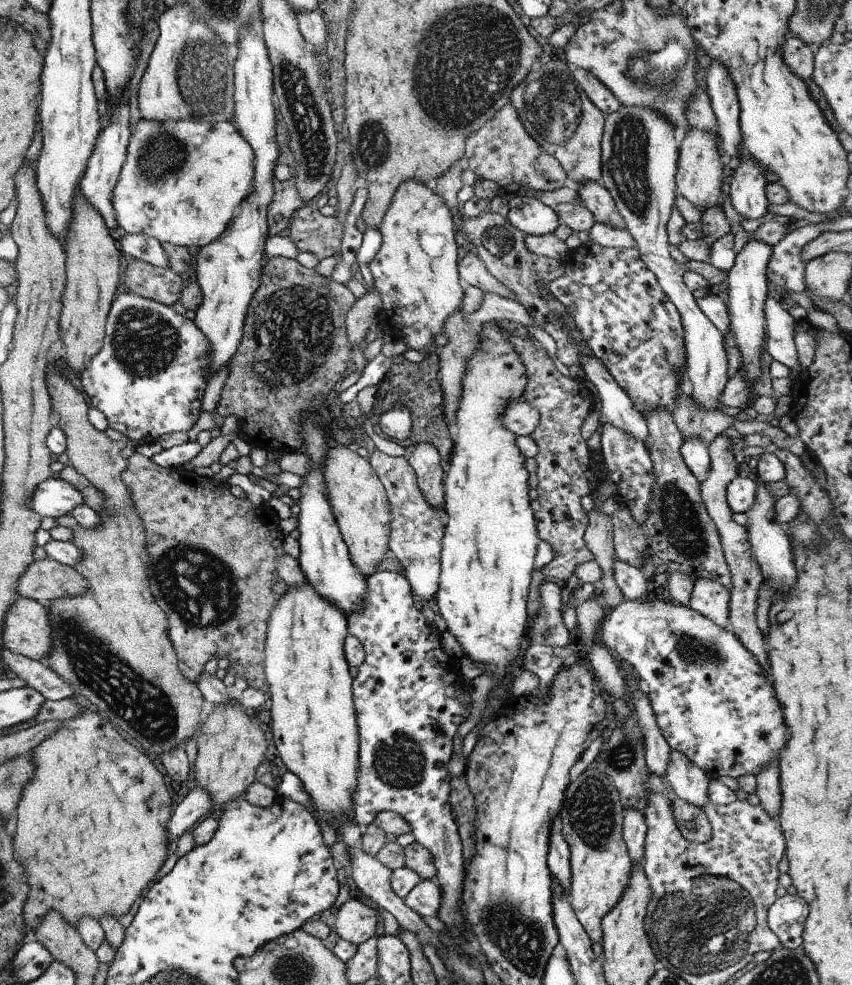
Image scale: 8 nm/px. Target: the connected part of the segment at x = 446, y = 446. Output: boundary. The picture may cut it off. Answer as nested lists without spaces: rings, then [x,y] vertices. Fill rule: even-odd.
[[[436,352],[426,354],[425,358],[419,363],[408,362],[402,355],[394,356],[390,370],[381,378],[376,385],[377,393],[374,399],[373,414],[368,414],[368,420],[373,429],[377,431],[378,415],[380,411],[389,410],[393,404],[401,404],[411,411],[411,424],[408,438],[397,442],[400,447],[411,446],[411,444],[423,443],[431,444],[437,450],[442,464],[446,467],[451,458],[453,442],[450,428],[443,420],[441,410],[441,388],[438,381],[438,357]]]

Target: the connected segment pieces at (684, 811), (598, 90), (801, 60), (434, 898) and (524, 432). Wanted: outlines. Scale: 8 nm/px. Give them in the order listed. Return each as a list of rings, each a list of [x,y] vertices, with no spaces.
[[[679,798],[673,800],[670,808],[675,827],[687,842],[704,843],[711,838],[711,827],[700,808]]]
[[[575,68],[571,72],[571,76],[577,81],[582,88],[582,93],[591,101],[591,104],[603,114],[615,112],[620,107],[615,96],[610,94],[609,90],[586,70]]]
[[[795,36],[783,38],[781,42],[781,60],[791,74],[801,81],[810,78],[812,74],[812,54],[808,46]]]
[[[420,879],[402,900],[420,917],[434,922],[436,912],[440,907],[441,891],[434,879]]]
[[[519,396],[501,412],[499,418],[511,434],[528,437],[537,426],[539,414],[533,406],[529,406],[529,402],[525,402],[523,396]]]

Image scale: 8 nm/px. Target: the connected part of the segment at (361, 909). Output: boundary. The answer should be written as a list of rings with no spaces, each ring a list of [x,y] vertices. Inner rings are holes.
[[[347,899],[337,907],[330,924],[335,927],[340,939],[358,945],[378,934],[378,917],[376,910],[366,905],[363,900]]]

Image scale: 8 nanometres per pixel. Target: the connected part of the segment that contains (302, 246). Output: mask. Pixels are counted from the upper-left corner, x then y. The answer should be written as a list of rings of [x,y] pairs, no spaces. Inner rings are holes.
[[[315,202],[299,207],[287,229],[289,240],[297,249],[313,254],[315,260],[336,257],[339,253],[342,223],[320,214]]]

